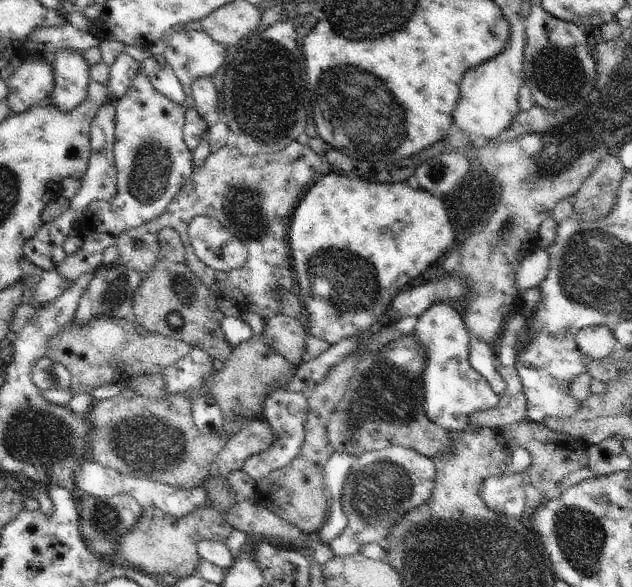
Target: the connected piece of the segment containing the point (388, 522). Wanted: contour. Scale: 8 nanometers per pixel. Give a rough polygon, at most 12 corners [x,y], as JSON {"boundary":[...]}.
{"boundary":[[392,445],[356,458],[344,481],[348,523],[334,555],[385,543],[424,506],[431,457]]}

